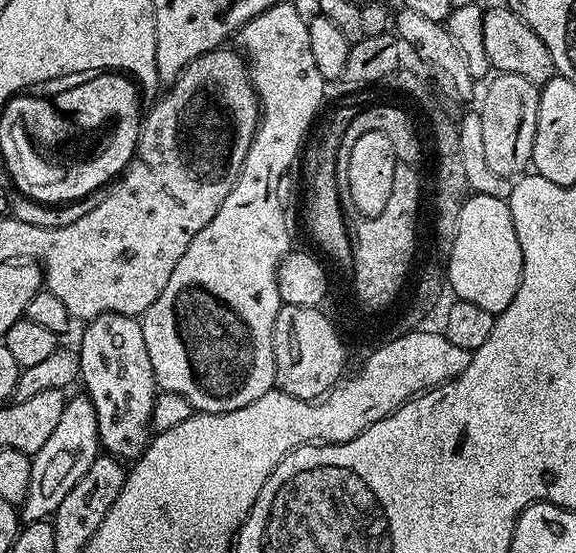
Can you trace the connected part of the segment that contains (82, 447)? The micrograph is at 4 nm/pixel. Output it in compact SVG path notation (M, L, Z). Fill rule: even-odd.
M78 392L74 398L70 397L66 401L63 412L59 415L59 424L55 424L55 429L51 432L50 438L43 444L43 448L39 448L39 452L32 455L31 484L27 488L27 496L24 502L20 503L19 506L20 521L22 523L43 522L52 519L54 512L59 508L59 504L63 504L63 500L67 497L67 492L71 492L71 488L75 488L75 484L79 484L83 472L87 472L87 468L91 468L91 464L98 457L99 432L95 420L95 408L91 404L88 394Z

